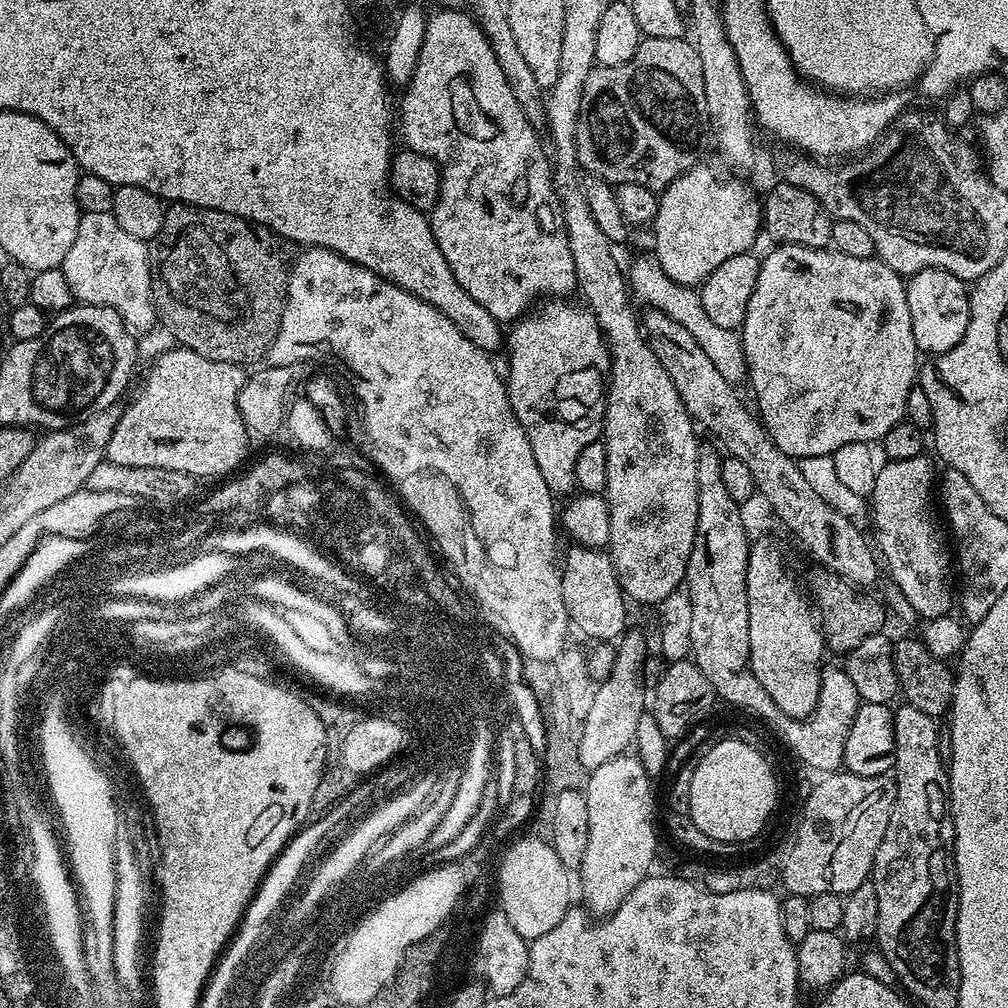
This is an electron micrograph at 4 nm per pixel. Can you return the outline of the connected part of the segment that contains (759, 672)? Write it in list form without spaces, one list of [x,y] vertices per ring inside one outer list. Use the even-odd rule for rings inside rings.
[[[753,539],[748,550],[746,586],[750,614],[750,666],[754,678],[760,683],[760,689],[772,699],[780,713],[791,720],[804,720],[814,711],[818,702],[826,636],[818,623],[817,613],[816,616],[812,613],[799,582],[792,577],[784,561],[783,550],[770,539]]]

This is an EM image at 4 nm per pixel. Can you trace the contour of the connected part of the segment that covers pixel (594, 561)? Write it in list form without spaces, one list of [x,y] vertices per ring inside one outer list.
[[[594,548],[571,549],[568,557],[563,557],[560,581],[562,582],[562,598],[568,611],[571,627],[576,628],[592,642],[616,642],[624,635],[624,604],[626,597],[620,588],[616,571],[612,565],[612,557],[607,551]]]

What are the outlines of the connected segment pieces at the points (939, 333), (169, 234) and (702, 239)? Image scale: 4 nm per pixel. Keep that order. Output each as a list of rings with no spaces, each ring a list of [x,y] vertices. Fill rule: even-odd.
[[[927,268],[907,277],[906,302],[910,306],[910,326],[921,353],[939,354],[962,342],[962,334],[966,334],[968,325],[969,295],[965,281],[941,268]]]
[[[173,203],[164,213],[162,230],[156,235],[154,241],[154,259],[152,260],[152,300],[156,303],[156,314],[159,323],[173,336],[175,343],[181,348],[194,350],[202,358],[210,358],[214,362],[230,362],[248,366],[251,360],[256,360],[267,353],[268,348],[274,342],[274,338],[280,329],[284,303],[288,297],[288,273],[289,265],[284,265],[280,252],[276,249],[277,241],[273,233],[262,224],[253,224],[250,220],[244,220],[241,216],[235,216],[229,212],[220,212],[216,208],[195,208],[192,204]]]
[[[719,163],[695,164],[686,170],[677,180],[670,182],[663,192],[659,193],[656,206],[656,252],[655,259],[659,260],[662,270],[676,283],[699,286],[722,262],[735,261],[762,232],[762,204],[742,181],[736,176],[727,176],[725,169]]]

